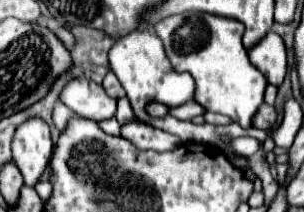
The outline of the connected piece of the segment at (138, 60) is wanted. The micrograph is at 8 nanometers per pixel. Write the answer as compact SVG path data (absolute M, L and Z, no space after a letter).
M153 27L131 31L131 35L117 39L109 51L109 65L111 65L111 71L117 75L117 79L121 81L123 89L127 91L127 99L133 107L135 117L139 117L145 123L149 123L149 113L145 111L147 103L159 101L159 103L165 103L167 107L177 107L193 99L195 81L187 73L173 71L169 59L165 57L163 43L155 35Z

